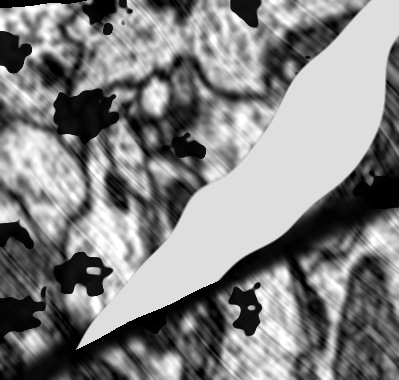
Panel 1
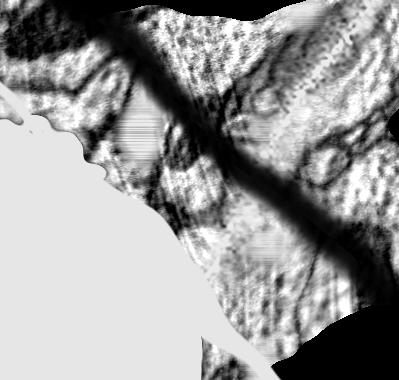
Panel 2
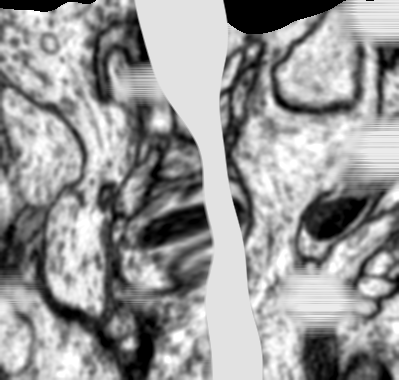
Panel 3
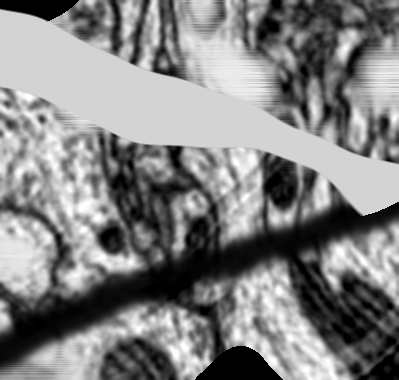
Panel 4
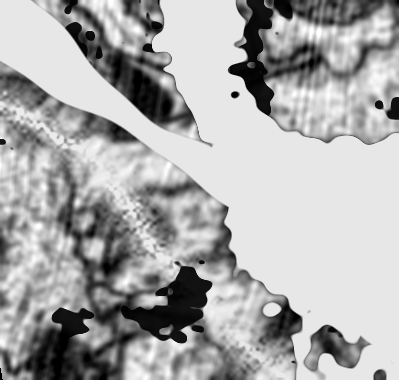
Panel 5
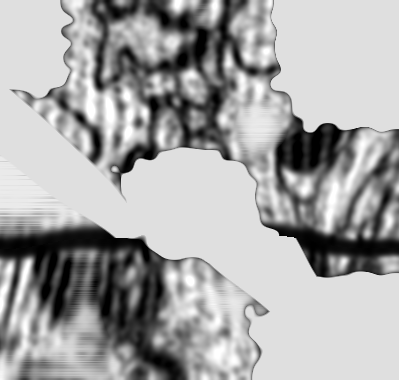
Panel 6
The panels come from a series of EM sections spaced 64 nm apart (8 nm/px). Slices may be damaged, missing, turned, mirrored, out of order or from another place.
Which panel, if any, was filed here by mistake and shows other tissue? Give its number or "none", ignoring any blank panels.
none

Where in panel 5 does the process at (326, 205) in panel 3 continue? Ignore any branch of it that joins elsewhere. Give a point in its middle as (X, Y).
(143, 90)

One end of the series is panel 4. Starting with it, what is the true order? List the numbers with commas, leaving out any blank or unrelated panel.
4, 3, 6, 1, 5, 2

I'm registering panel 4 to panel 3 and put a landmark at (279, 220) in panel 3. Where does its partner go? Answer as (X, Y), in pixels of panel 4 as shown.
(244, 205)

